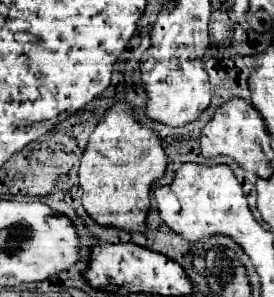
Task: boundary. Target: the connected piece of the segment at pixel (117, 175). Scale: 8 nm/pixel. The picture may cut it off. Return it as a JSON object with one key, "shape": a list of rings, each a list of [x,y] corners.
{"shape":[[[128,102],[112,106],[90,134],[80,160],[80,188],[84,210],[102,226],[116,226],[128,232],[142,232],[150,210],[150,184],[164,176],[168,156],[154,130],[136,120]]]}

